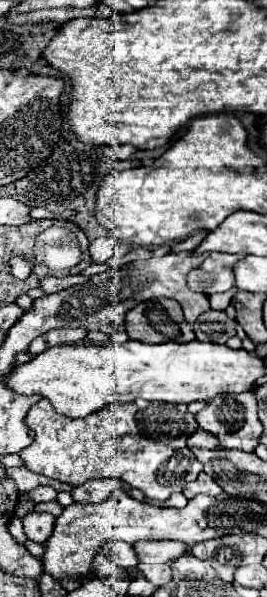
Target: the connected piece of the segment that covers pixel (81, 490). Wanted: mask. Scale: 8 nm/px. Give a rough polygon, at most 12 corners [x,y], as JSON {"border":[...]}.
{"border":[[87,480],[71,492],[77,502],[103,502],[129,486],[121,480]]}

